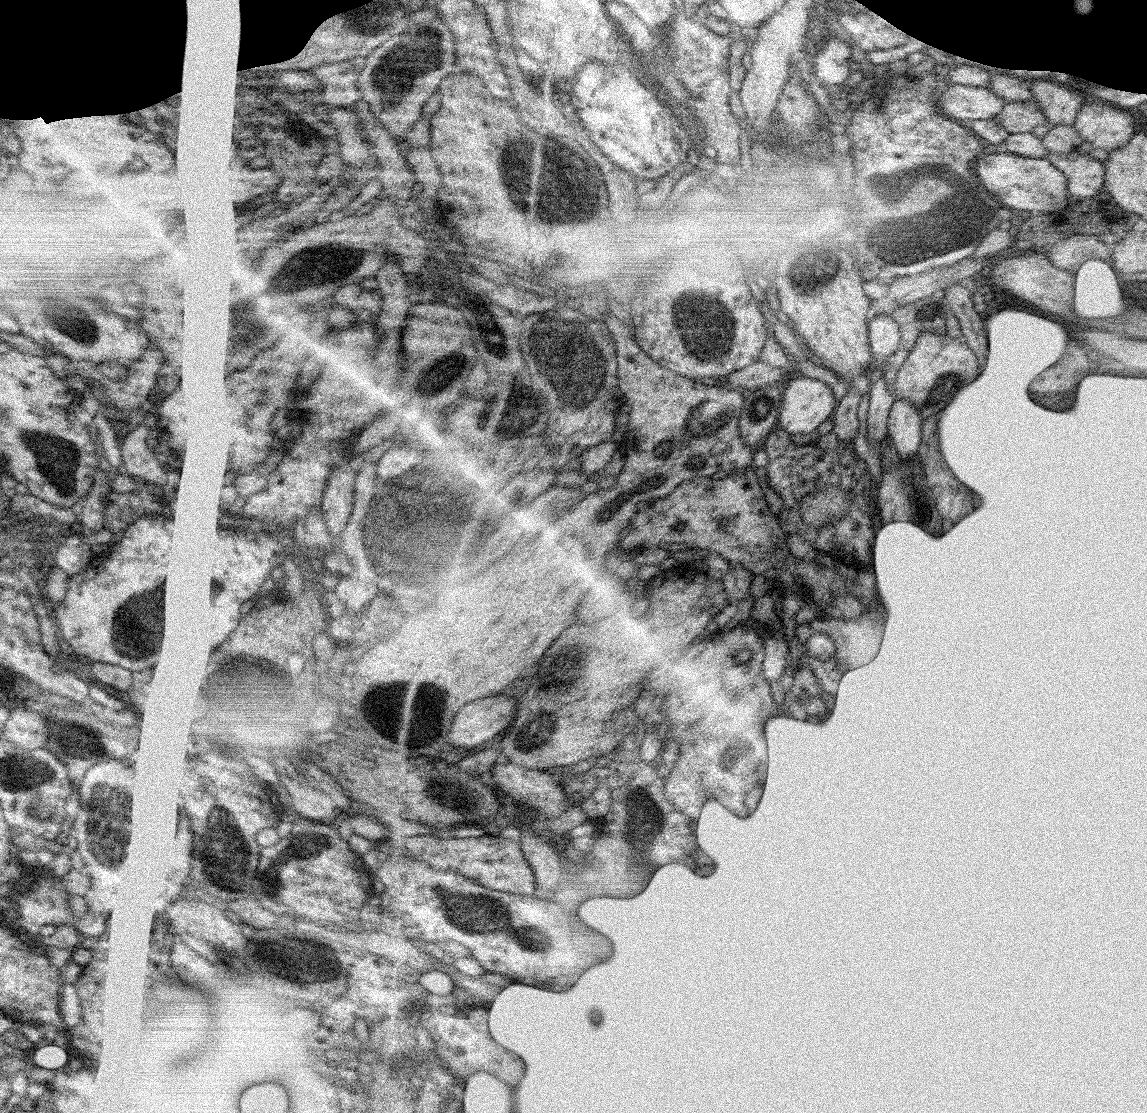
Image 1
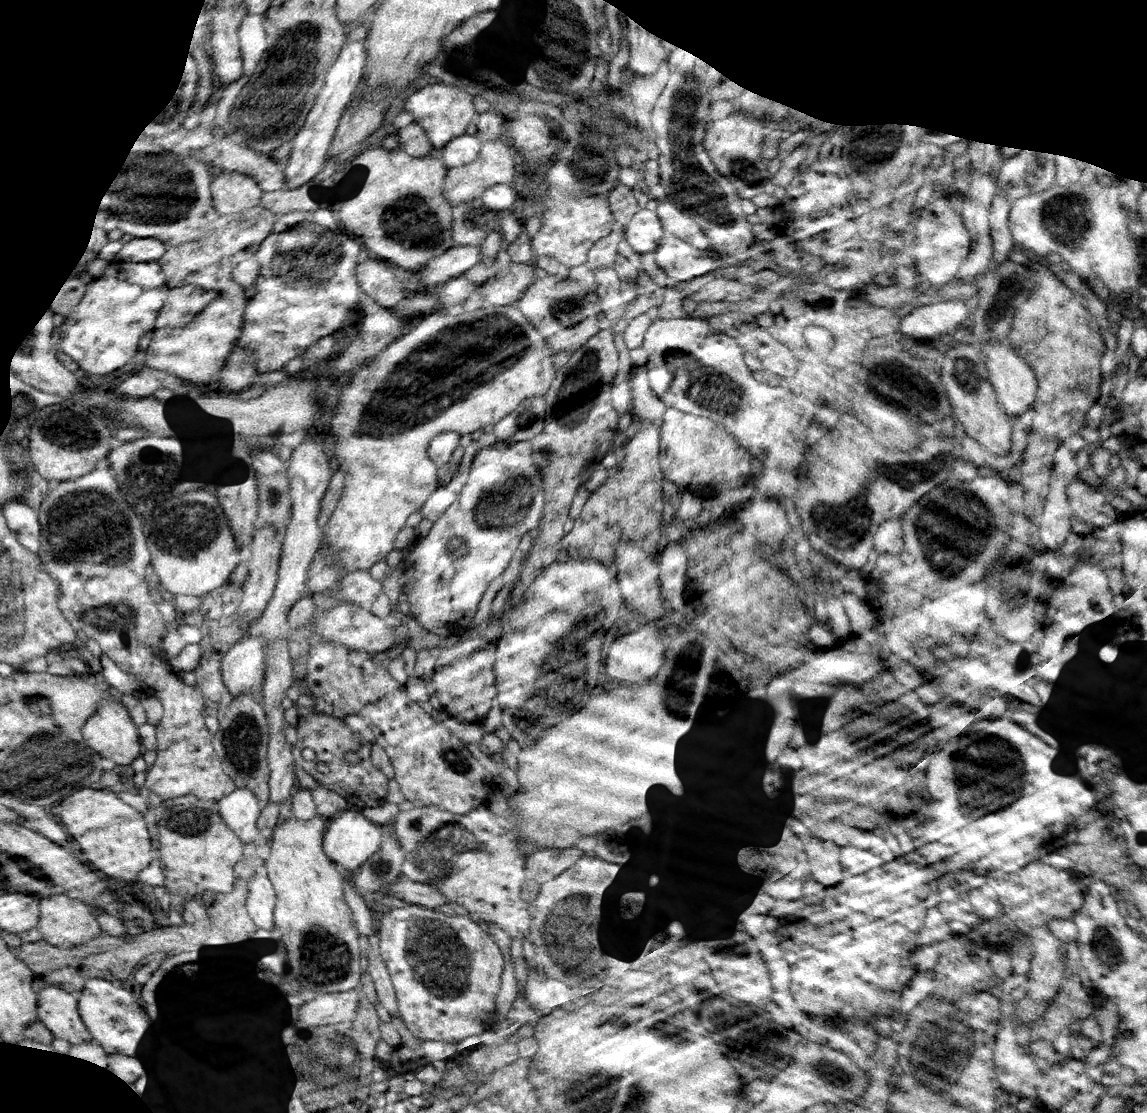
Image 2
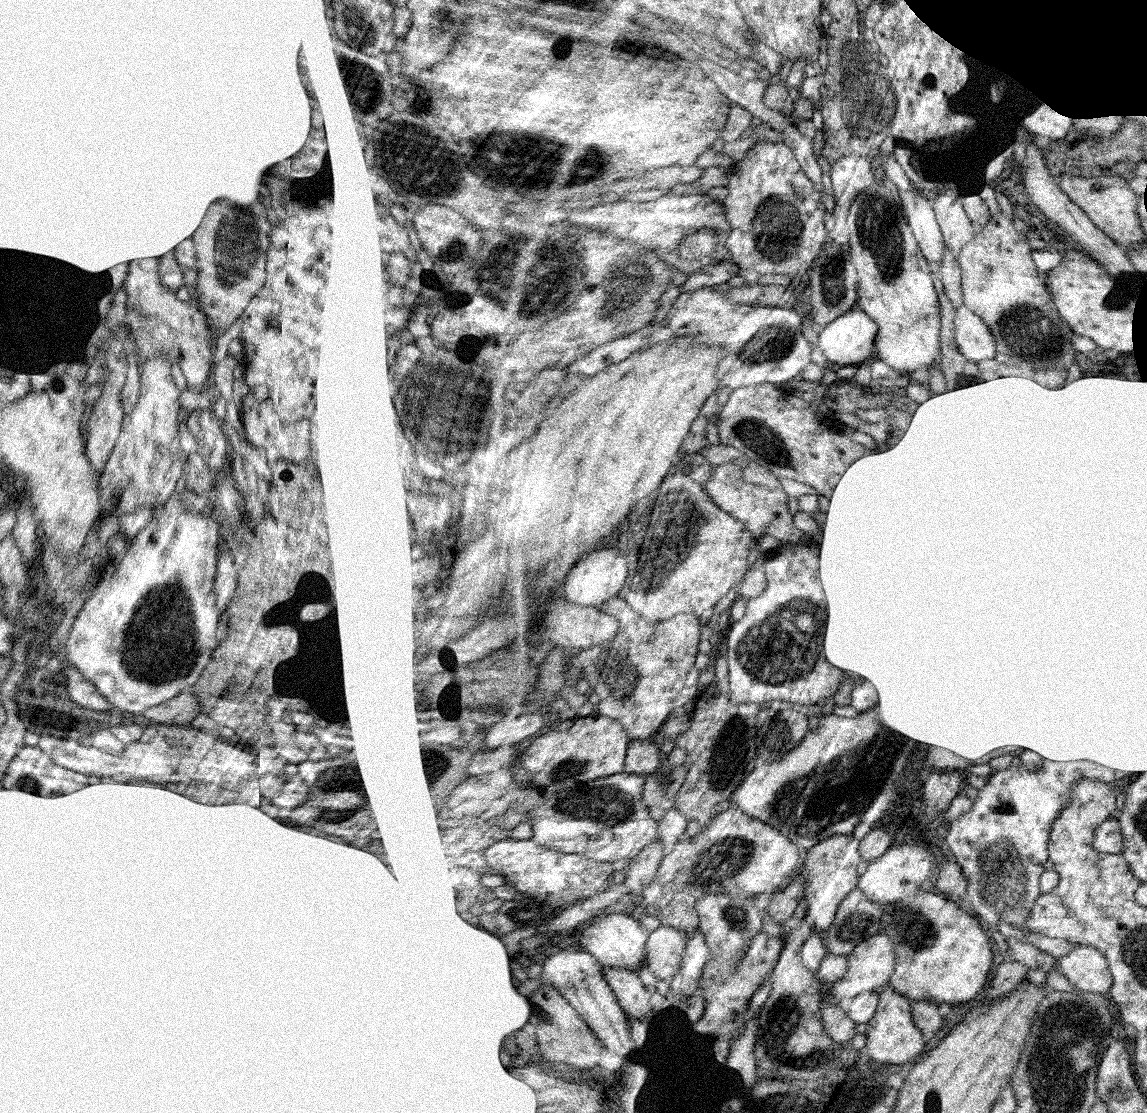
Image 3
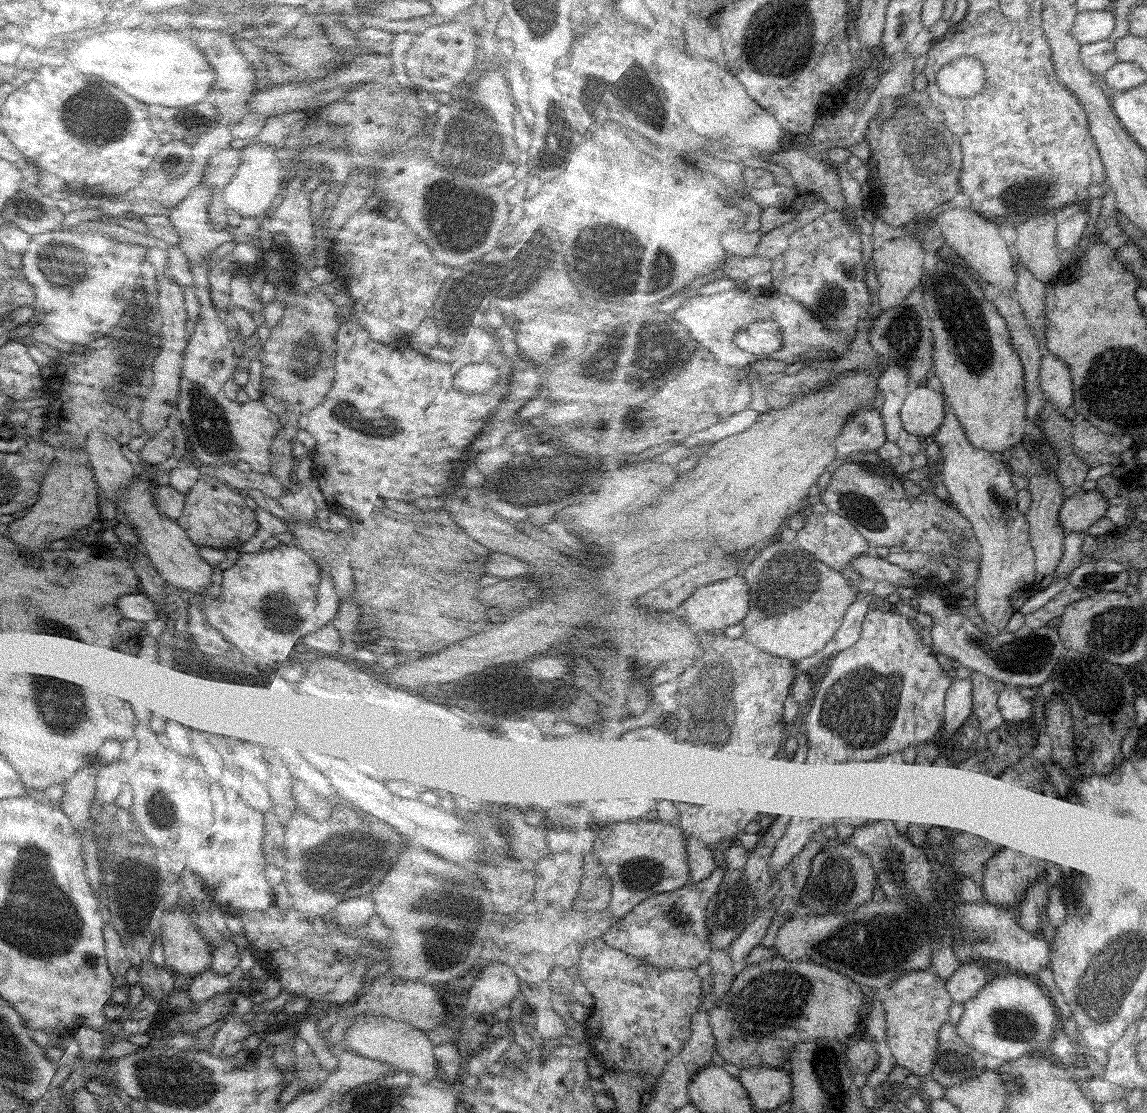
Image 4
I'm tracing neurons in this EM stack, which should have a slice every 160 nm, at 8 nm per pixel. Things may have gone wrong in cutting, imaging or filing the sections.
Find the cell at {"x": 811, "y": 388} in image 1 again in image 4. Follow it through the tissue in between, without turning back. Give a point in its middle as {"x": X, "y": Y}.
{"x": 924, "y": 413}

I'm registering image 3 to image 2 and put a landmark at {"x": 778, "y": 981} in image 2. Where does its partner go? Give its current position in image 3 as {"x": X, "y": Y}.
{"x": 404, "y": 233}

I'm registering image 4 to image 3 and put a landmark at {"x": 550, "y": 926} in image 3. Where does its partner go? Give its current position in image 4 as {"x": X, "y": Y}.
{"x": 644, "y": 1059}

